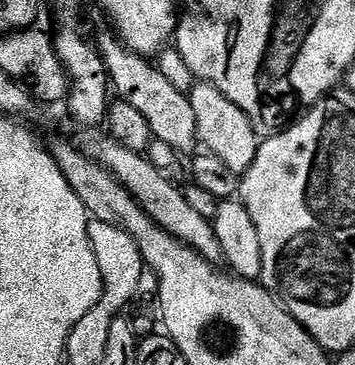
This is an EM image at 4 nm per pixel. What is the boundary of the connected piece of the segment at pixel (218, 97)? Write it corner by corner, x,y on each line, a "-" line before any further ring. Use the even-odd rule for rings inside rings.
195,81
194,87
188,91
188,97
196,116
199,143
222,160
234,174
245,174
248,168
252,168
252,160
256,160
260,145
260,134
253,120
240,108
236,108
236,104
232,104
232,100
228,100
220,88
207,82

